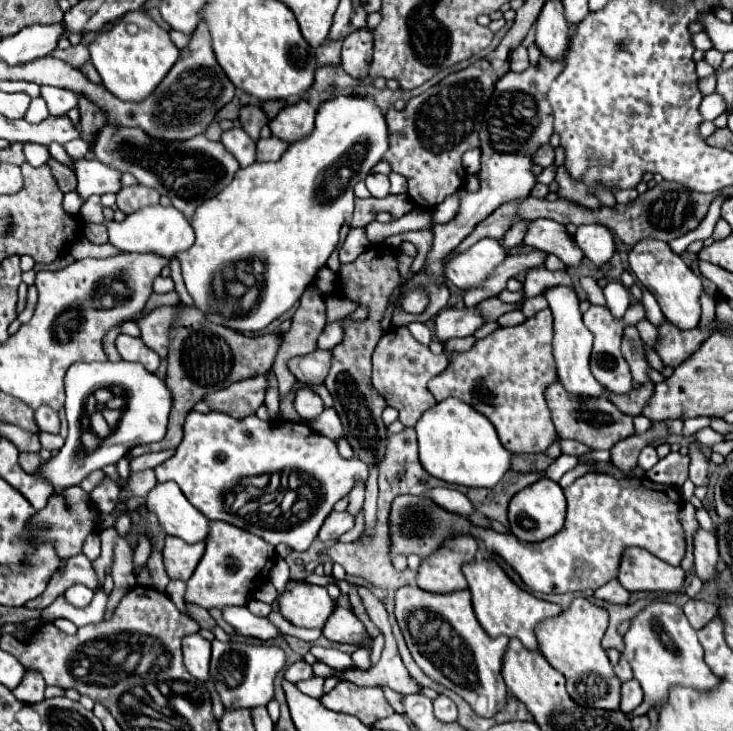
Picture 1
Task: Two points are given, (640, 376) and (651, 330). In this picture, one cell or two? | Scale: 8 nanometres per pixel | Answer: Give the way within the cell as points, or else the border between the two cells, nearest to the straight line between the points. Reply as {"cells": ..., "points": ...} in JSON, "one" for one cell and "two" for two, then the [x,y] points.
{"cells":"two","points":[[636,326],[637,331],[639,331],[639,335],[641,336],[641,339],[644,341],[645,346]]}

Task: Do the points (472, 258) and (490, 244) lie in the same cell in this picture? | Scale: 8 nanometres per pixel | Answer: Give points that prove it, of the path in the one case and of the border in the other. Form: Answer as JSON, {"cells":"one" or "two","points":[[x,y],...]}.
{"cells":"one","points":[[482,260]]}

